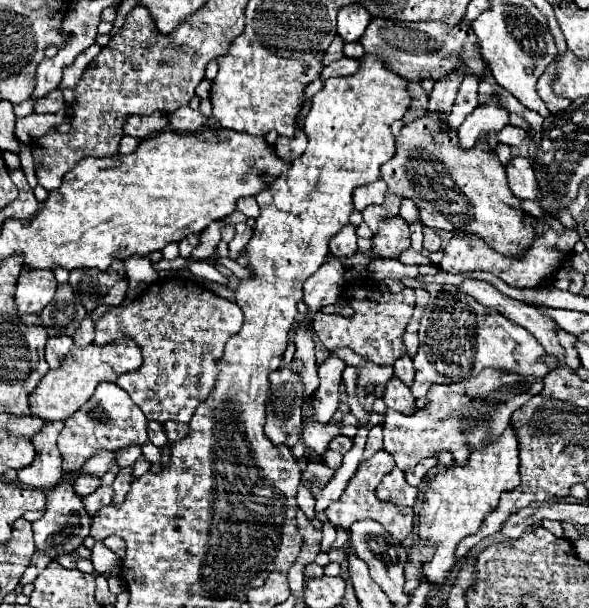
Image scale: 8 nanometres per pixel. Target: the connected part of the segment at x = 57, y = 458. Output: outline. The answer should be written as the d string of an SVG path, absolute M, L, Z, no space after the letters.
M51 421L37 433L31 443L35 445L35 461L19 471L19 483L25 487L49 491L63 481L61 453L57 451L57 435L63 429L63 421Z

